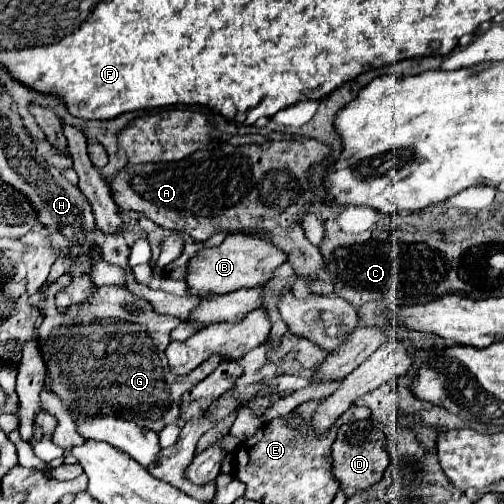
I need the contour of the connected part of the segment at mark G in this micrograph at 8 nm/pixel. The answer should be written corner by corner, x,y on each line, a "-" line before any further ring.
62,275
54,285
44,289
44,301
36,303
44,311
44,321
36,331
50,377
50,391
66,405
78,403
88,413
116,415
156,433
176,423
182,395
206,379
220,365
220,357
212,355
190,375
178,377
170,371
164,355
170,331
180,323
178,317
158,315
144,301
138,307
140,315
132,315
128,311
128,307
136,307
132,295
124,287
114,285
98,287
94,303
72,307
62,315
56,311
54,295
68,283
70,277

